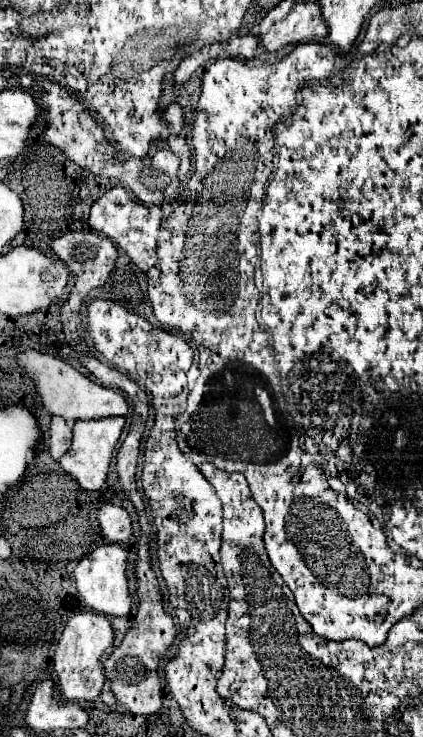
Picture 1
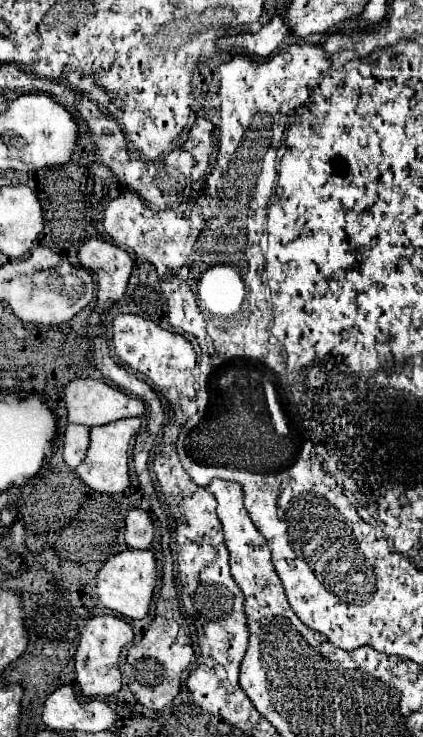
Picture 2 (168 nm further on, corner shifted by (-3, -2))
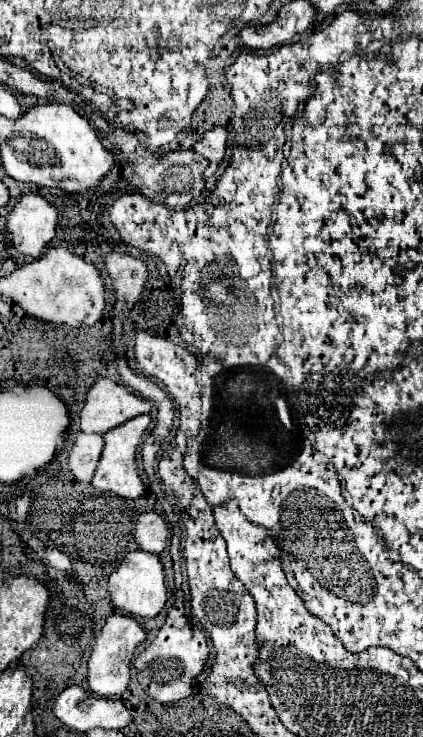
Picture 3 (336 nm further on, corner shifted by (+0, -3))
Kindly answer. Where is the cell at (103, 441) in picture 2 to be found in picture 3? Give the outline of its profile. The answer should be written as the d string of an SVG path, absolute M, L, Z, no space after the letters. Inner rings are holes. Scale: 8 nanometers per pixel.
M140 415L128 423L122 423L120 427L114 427L112 431L104 433L104 449L102 449L102 455L98 461L98 471L92 479L92 485L96 489L112 491L126 499L136 499L144 493L144 485L142 485L142 481L138 477L138 469L136 469L136 447L140 445L140 439L146 433L148 425L150 425L150 415Z

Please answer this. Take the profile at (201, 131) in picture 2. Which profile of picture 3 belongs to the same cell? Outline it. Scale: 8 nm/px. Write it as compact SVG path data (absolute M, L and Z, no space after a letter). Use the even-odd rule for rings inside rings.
M212 127L210 131L204 133L202 139L198 139L192 145L192 151L200 153L202 157L206 157L210 161L210 167L206 169L206 177L212 175L218 169L218 163L224 159L224 149L226 149L226 129L224 127Z

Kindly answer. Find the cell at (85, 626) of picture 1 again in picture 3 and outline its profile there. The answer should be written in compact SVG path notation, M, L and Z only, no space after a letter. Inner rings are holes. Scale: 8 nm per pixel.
M110 615L92 647L90 659L88 659L88 687L92 693L100 697L114 697L126 691L128 679L130 679L130 661L134 657L134 649L138 643L146 639L144 629L128 615Z

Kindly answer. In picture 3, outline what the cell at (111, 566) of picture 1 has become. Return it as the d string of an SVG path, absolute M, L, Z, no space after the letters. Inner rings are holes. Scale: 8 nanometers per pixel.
M130 551L122 563L108 575L108 593L112 597L112 605L124 613L134 617L156 617L168 597L168 589L164 583L164 569L154 553Z

